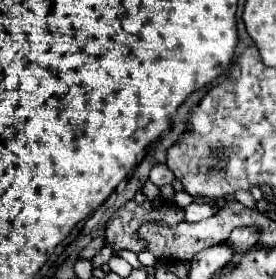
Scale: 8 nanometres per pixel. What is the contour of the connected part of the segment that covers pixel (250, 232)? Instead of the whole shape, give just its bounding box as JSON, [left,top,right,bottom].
[227,227,259,253]

